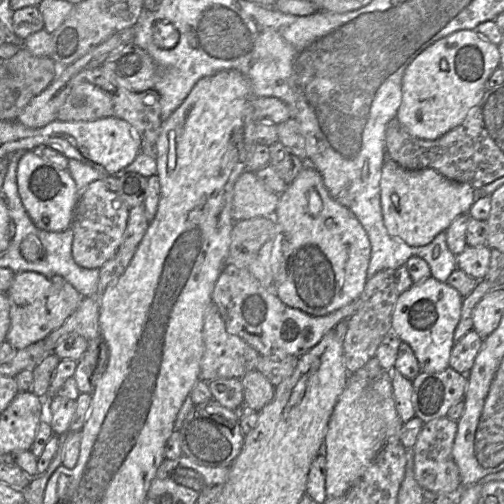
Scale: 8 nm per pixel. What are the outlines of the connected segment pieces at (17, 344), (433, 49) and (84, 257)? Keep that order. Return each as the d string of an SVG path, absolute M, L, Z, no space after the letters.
M31 271L15 273L6 292L9 301L10 326L6 341L15 349L21 350L46 338L58 329L72 314L63 293L51 279Z
M461 30L431 44L406 68L402 77L402 98L396 118L413 137L435 140L459 126L468 112L482 99L487 81L500 65L498 47L474 30Z
M103 180L91 182L79 193L71 223L72 256L77 265L99 269L116 254L127 226L129 210L121 197L109 190Z

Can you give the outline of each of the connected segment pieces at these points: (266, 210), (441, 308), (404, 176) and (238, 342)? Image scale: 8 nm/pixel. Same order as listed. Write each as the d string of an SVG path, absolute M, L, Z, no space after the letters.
M244 171L234 185L232 218L235 222L255 217L272 217L279 195L268 189L255 173Z
M433 276L414 283L399 296L392 315L392 331L413 350L421 371L435 373L449 367L462 304L463 297L455 288Z
M387 159L382 167L380 196L384 225L392 237L403 240L409 246L419 247L431 243L458 216L468 213L479 195L479 191L469 184L450 180L434 169L406 170L391 159Z
M213 302L205 314L203 340L204 353L200 364L200 379L207 383L220 378L241 379L248 372L256 370L260 357L259 352L239 336L228 332L225 322Z

